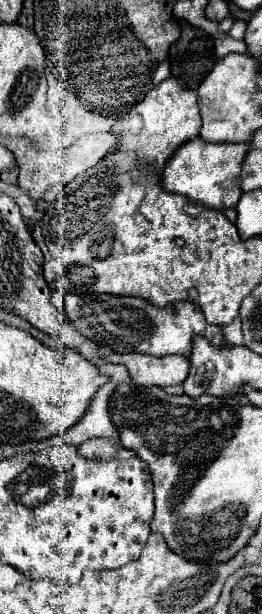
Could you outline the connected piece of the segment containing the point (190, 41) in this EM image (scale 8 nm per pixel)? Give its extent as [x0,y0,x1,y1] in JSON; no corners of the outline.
[169,24,215,88]

